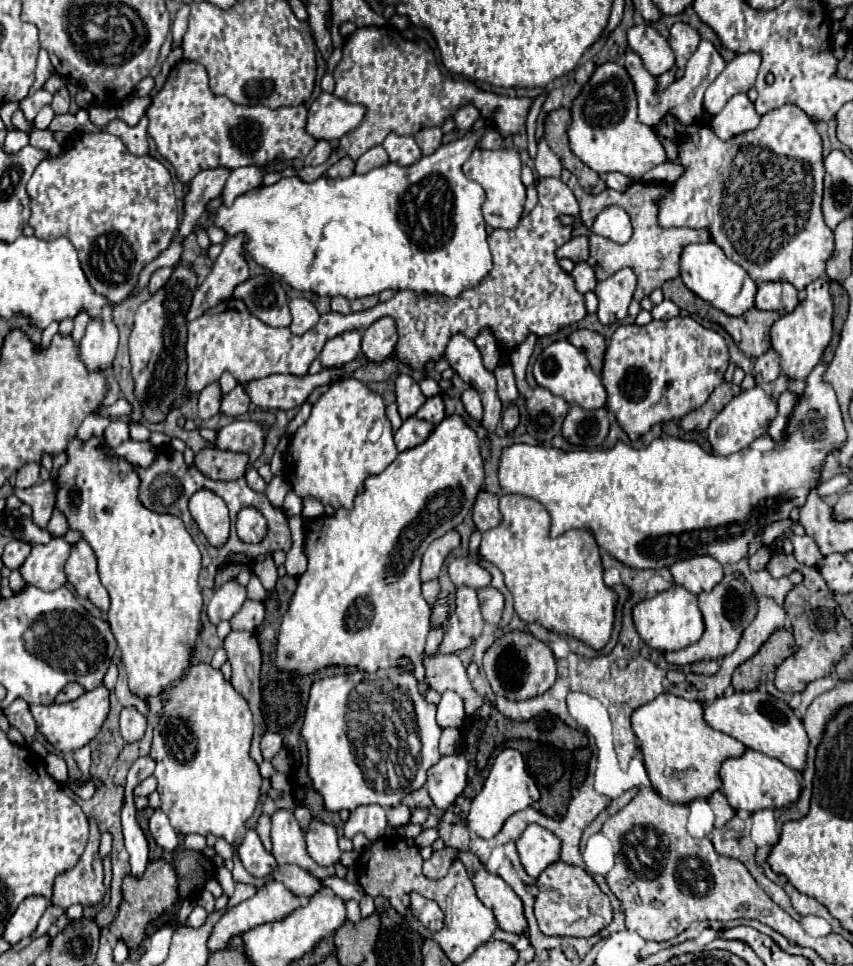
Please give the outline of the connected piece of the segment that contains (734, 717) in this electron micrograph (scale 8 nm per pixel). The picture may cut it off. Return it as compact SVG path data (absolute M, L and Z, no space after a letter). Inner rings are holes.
M766 690L734 692L730 696L722 696L710 704L704 704L704 718L714 730L720 730L740 740L750 750L780 760L792 770L802 772L806 766L806 752L810 740L802 720L792 712L792 708L784 700L770 696Z

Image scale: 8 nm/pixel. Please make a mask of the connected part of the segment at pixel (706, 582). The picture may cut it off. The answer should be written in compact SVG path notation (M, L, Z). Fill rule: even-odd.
M694 556L670 566L674 582L686 588L690 594L710 592L724 576L722 564L710 556Z

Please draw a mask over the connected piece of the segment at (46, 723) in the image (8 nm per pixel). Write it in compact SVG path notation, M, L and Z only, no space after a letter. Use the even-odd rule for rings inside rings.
M100 686L96 690L84 692L78 700L66 702L66 704L50 704L50 706L30 706L32 716L36 720L38 732L60 752L74 752L86 744L90 744L96 734L100 732L108 710L110 710L110 700L108 700L108 688Z

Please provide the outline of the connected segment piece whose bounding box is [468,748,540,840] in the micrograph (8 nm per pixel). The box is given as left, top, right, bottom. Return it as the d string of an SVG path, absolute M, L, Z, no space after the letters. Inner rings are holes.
M502 750L496 760L494 766L480 790L480 794L472 800L472 808L468 812L468 828L470 832L474 832L480 838L492 838L502 830L502 824L516 812L532 806L534 802L540 800L540 792L536 788L536 782L528 776L526 772L526 764L524 758L518 750Z

